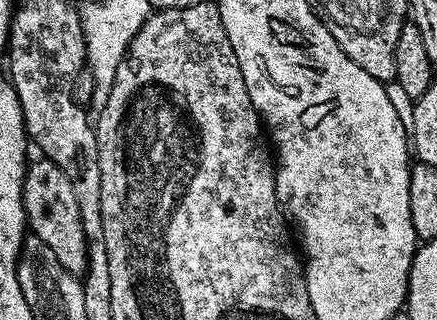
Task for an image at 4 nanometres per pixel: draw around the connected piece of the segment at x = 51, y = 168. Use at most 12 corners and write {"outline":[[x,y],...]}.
{"outline":[[28,162],[23,208],[30,234],[69,273],[87,268],[85,229],[69,177]]}

